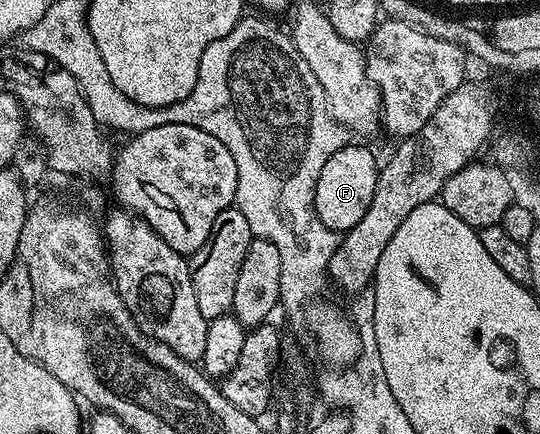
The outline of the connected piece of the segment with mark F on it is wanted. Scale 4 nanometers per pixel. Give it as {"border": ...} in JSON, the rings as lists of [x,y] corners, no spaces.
{"border":[[[345,145],[338,149],[322,165],[322,173],[316,175],[316,188],[312,201],[312,209],[318,213],[322,225],[326,229],[343,233],[354,229],[358,221],[362,221],[362,213],[370,209],[370,200],[374,198],[374,185],[378,174],[378,162],[364,147]]]}

